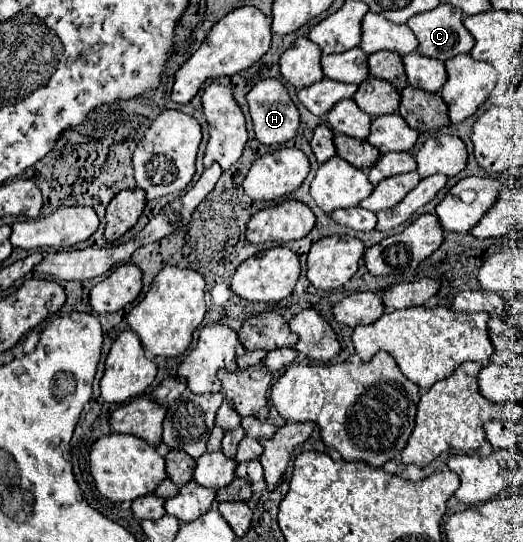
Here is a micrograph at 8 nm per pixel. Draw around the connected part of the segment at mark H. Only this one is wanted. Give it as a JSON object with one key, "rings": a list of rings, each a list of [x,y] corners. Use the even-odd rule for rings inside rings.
{"rings":[[[258,81],[248,93],[248,105],[254,133],[260,143],[280,147],[296,135],[300,115],[280,81]]]}

